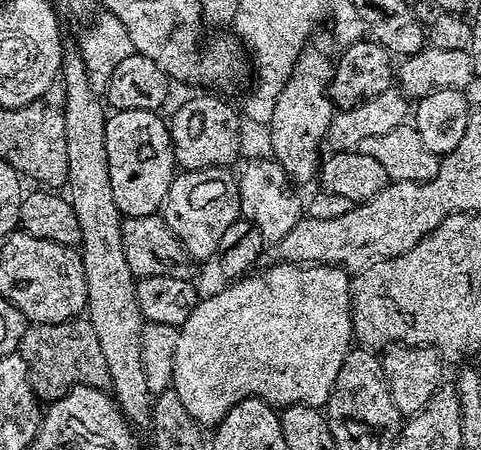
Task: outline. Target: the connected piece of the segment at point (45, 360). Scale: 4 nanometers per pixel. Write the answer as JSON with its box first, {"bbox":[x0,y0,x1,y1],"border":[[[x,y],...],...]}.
{"bbox":[19,317,109,401],"border":[[[78,317],[62,323],[29,323],[21,338],[19,354],[26,363],[34,393],[41,401],[63,397],[70,387],[109,387],[107,361],[88,318]]]}

